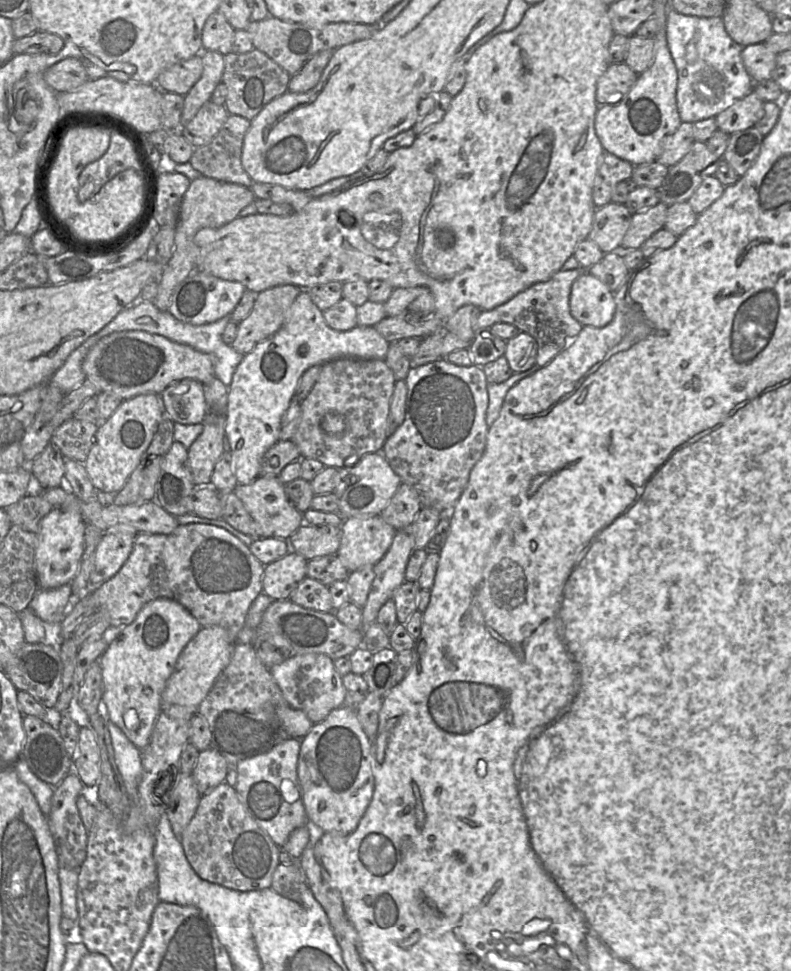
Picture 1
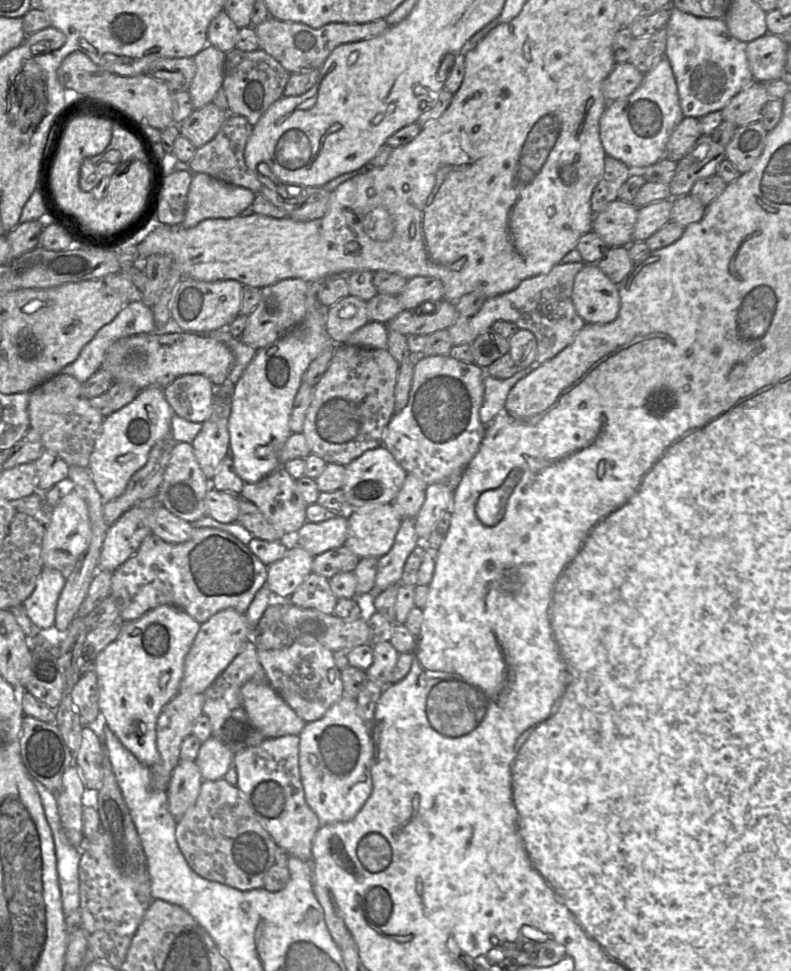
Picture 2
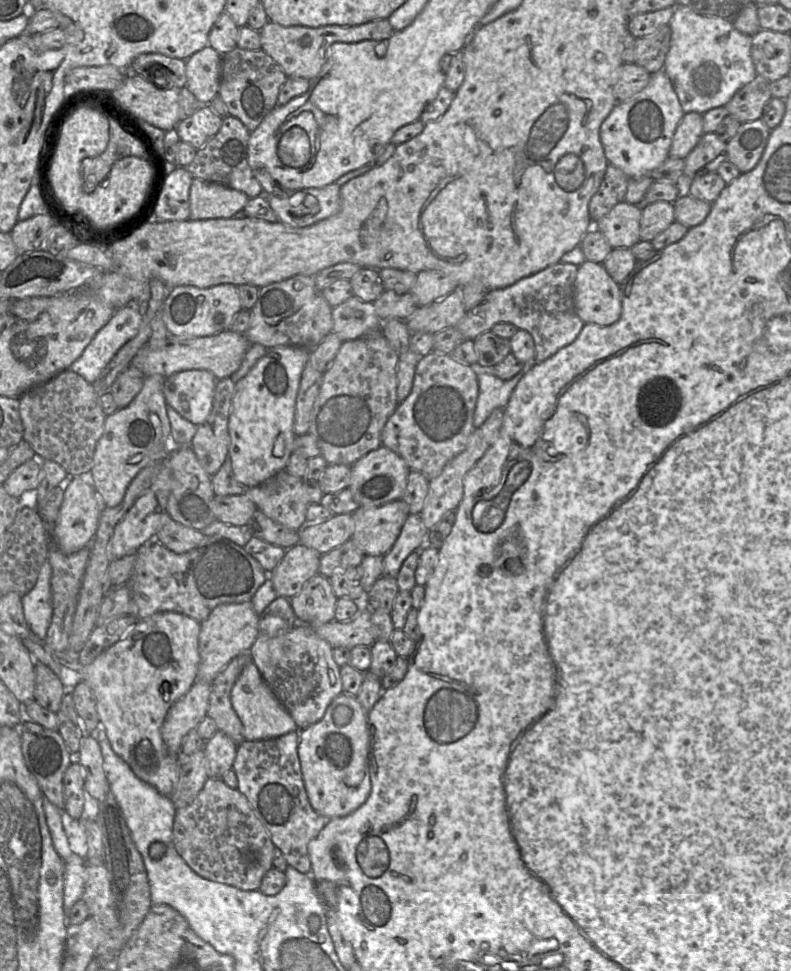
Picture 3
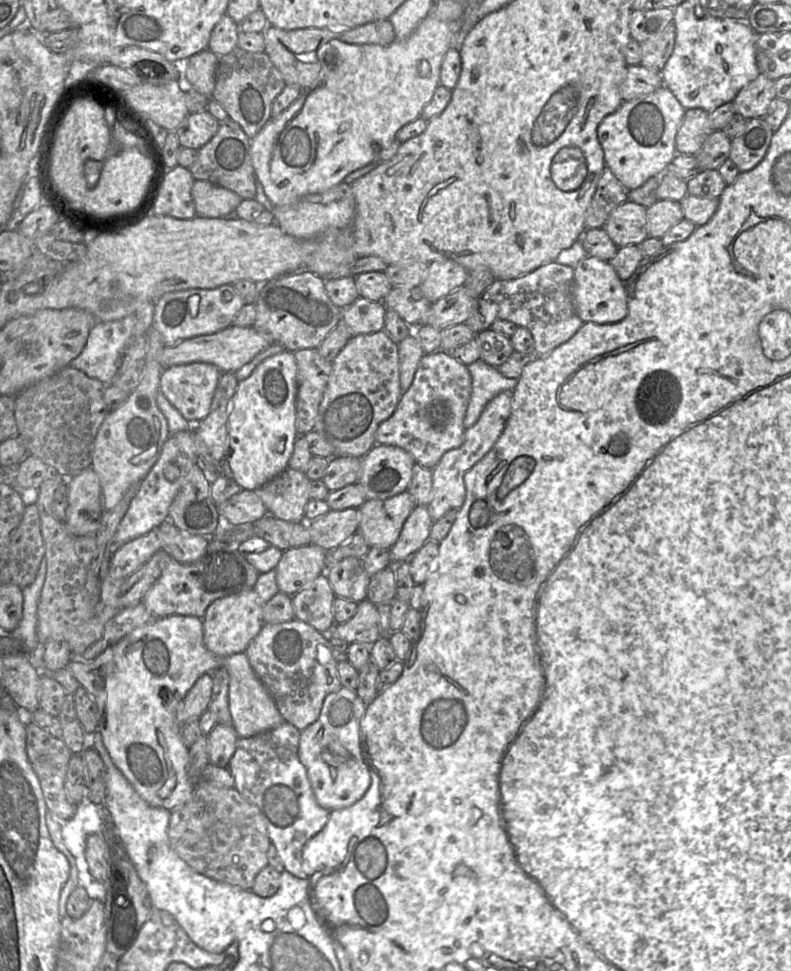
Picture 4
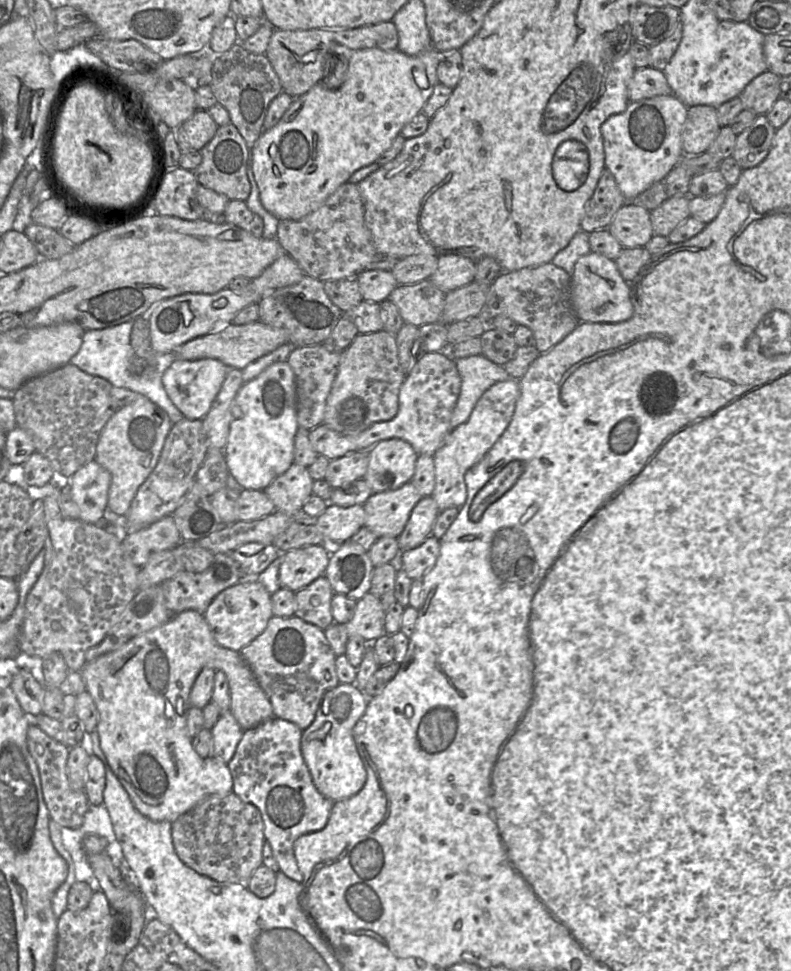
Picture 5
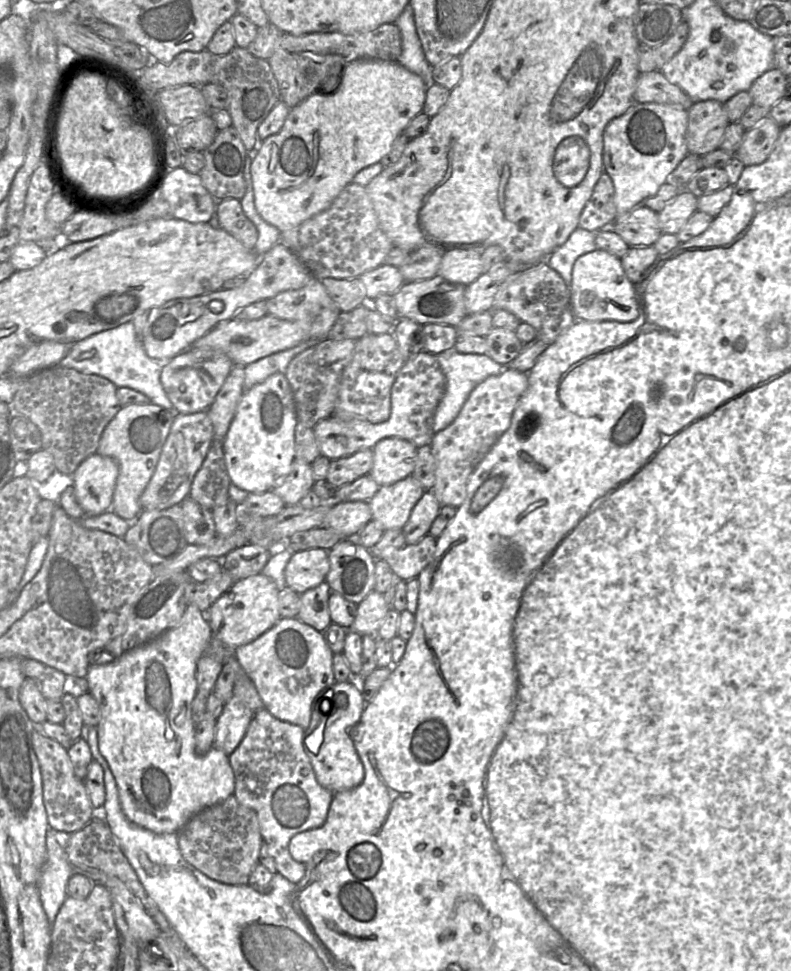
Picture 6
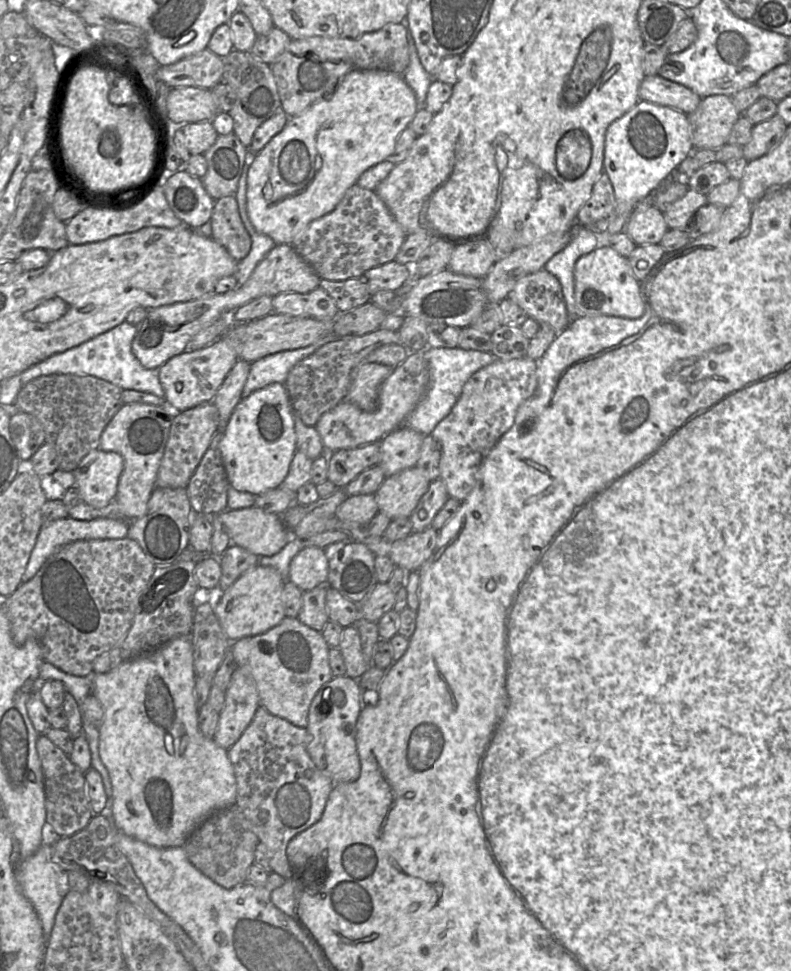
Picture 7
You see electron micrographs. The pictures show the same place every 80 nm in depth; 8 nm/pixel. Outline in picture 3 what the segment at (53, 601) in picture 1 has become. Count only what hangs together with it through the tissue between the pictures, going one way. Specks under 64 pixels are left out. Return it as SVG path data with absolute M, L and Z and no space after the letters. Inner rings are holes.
M46 560L41 567L35 586L22 597L25 620L31 631L41 640L46 638L54 610L51 575L51 564Z

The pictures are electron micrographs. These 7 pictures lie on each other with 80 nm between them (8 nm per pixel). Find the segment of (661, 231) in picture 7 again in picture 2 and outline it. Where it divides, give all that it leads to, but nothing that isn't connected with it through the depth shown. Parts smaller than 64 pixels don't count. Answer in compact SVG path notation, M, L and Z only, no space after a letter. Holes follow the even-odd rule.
M616 199L593 219L592 230L609 248L626 246L633 241L638 208L633 202Z

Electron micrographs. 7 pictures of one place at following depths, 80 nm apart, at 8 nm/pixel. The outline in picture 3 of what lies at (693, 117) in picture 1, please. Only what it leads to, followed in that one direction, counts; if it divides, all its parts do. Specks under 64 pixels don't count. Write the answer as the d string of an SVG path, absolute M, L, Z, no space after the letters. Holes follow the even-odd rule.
M677 5L668 25L671 40L663 70L685 113L703 115L711 109L725 106L738 90L757 76L751 58L752 36L736 30L732 20L699 15L690 7Z

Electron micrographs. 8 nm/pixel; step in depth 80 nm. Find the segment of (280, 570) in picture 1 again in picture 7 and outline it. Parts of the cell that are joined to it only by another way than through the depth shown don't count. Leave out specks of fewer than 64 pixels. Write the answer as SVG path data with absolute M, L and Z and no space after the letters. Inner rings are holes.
M307 546L291 560L288 578L305 592L327 585L328 573L329 564L324 549Z

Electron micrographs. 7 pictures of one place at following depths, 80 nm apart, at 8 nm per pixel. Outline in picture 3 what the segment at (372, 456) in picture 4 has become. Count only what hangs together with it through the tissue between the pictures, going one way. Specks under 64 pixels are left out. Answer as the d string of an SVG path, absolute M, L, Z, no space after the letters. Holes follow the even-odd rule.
M381 445L351 466L349 489L359 506L378 507L401 499L405 492L410 469L392 450Z

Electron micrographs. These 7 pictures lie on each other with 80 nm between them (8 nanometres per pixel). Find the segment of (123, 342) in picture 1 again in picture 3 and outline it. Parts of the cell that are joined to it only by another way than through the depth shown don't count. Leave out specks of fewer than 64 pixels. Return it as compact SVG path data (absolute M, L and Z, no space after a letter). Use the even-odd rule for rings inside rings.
M229 329L203 337L179 337L168 334L165 347L151 350L145 345L133 357L130 365L139 369L145 377L161 375L167 378L185 370L207 370L220 380L230 377L239 369L250 345L245 333L237 333Z

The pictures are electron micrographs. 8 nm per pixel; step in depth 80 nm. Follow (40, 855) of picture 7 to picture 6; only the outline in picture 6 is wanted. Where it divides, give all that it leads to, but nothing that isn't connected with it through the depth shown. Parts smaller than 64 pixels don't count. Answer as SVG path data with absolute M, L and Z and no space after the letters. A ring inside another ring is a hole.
M48 825L47 859L38 880L40 900L51 926L67 897L68 880L74 873L64 849L55 837L55 831Z

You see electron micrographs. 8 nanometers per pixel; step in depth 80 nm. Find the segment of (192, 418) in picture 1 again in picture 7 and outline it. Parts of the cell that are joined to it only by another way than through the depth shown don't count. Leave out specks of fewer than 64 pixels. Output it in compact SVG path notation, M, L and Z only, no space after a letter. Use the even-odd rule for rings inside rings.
M219 338L204 348L174 356L159 368L159 380L165 392L166 404L174 411L184 411L213 401L238 359L235 349L225 338Z

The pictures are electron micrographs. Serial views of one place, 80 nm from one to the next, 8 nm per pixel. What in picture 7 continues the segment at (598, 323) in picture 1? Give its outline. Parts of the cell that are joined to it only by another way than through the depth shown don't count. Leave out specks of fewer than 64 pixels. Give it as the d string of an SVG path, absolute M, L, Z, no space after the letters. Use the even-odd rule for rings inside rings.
M599 245L576 261L574 284L576 317L610 315L636 319L645 312L641 283L635 278L628 258L609 245Z

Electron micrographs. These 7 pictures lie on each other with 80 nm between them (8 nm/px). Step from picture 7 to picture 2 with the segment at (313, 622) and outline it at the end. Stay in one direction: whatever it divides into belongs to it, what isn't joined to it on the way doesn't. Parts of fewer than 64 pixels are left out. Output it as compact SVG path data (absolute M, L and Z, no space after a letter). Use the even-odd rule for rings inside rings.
M313 572L289 598L289 602L296 607L315 609L328 615L334 614L337 600L329 579Z

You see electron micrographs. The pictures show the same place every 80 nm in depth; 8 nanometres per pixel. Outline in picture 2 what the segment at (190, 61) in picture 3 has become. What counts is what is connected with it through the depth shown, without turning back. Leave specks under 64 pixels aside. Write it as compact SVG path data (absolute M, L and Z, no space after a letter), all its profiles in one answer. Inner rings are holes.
M207 44L194 57L196 72L188 92L194 110L211 103L216 92L222 88L226 53Z

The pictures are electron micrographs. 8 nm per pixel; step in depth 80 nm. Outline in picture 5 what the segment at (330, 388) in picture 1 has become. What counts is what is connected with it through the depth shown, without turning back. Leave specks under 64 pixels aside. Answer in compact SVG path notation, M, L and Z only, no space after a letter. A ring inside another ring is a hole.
M385 330L359 333L341 353L322 424L342 435L356 435L374 423L391 420L397 413L399 390L406 375L399 363L395 335Z

